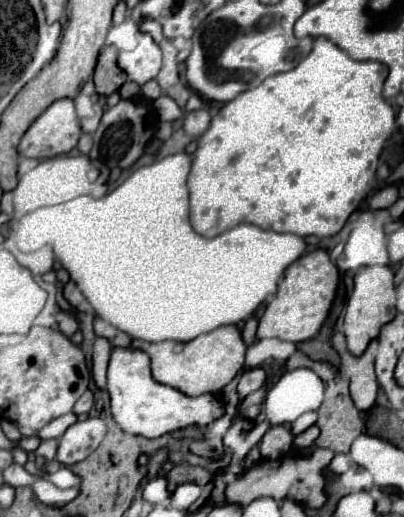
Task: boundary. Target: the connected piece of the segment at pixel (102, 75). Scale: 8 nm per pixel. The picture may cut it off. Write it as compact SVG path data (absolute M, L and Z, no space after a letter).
M107 45L101 55L99 55L99 63L95 67L95 89L99 95L111 95L115 91L121 89L121 85L127 81L127 73L117 65L115 61L117 57L117 49L113 45Z

